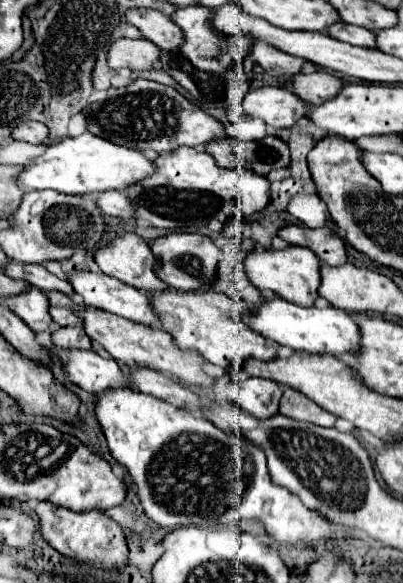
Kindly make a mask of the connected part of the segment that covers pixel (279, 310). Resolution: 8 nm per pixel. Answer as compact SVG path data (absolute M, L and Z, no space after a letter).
M265 299L259 309L255 309L255 315L249 319L249 325L265 335L269 341L275 341L279 345L291 347L295 351L305 351L311 355L347 355L357 351L361 345L361 333L359 325L351 319L347 311L335 309L335 307L299 307L295 303L289 303L285 299Z

